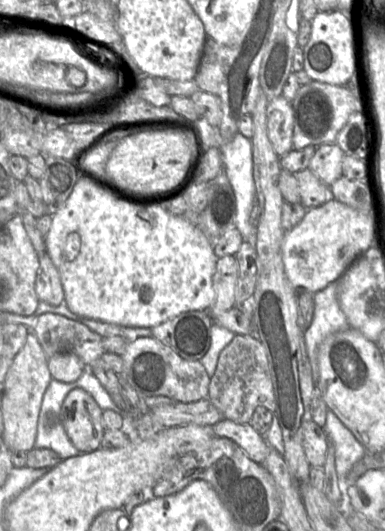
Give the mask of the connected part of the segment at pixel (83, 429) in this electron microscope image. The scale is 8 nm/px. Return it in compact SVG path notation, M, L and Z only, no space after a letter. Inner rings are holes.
M81 388L71 390L66 396L60 420L70 441L80 453L101 448L104 433L102 412L95 399Z

